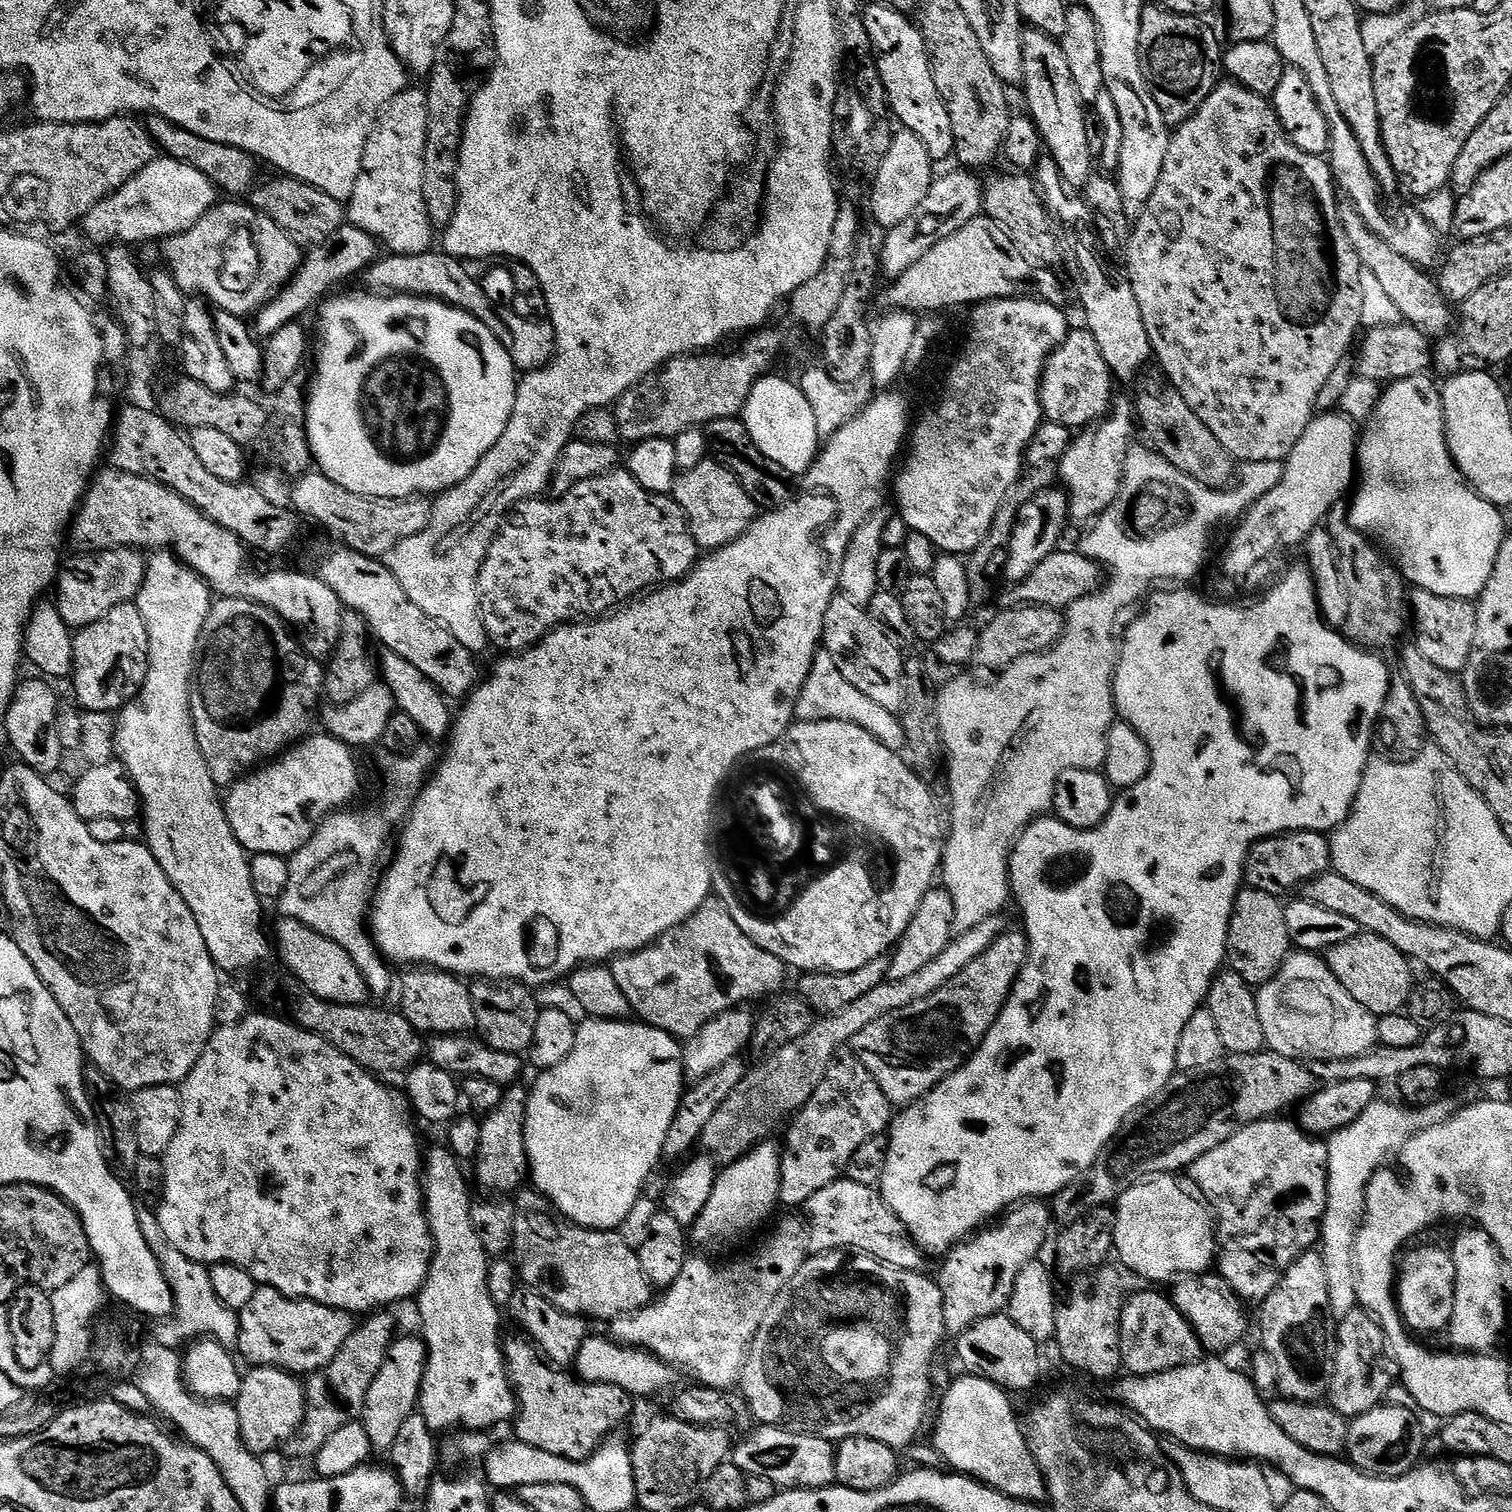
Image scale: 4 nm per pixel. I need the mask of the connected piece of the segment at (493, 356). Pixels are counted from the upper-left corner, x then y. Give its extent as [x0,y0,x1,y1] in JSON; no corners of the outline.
[306,290,518,500]

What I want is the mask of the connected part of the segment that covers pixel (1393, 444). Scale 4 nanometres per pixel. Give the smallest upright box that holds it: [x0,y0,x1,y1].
[1348,374,1506,602]

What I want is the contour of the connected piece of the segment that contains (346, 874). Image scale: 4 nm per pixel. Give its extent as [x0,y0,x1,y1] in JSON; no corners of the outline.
[278,742,438,997]

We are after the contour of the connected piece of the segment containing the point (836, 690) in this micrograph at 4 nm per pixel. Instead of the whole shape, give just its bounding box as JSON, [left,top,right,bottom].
[795,650,908,754]

